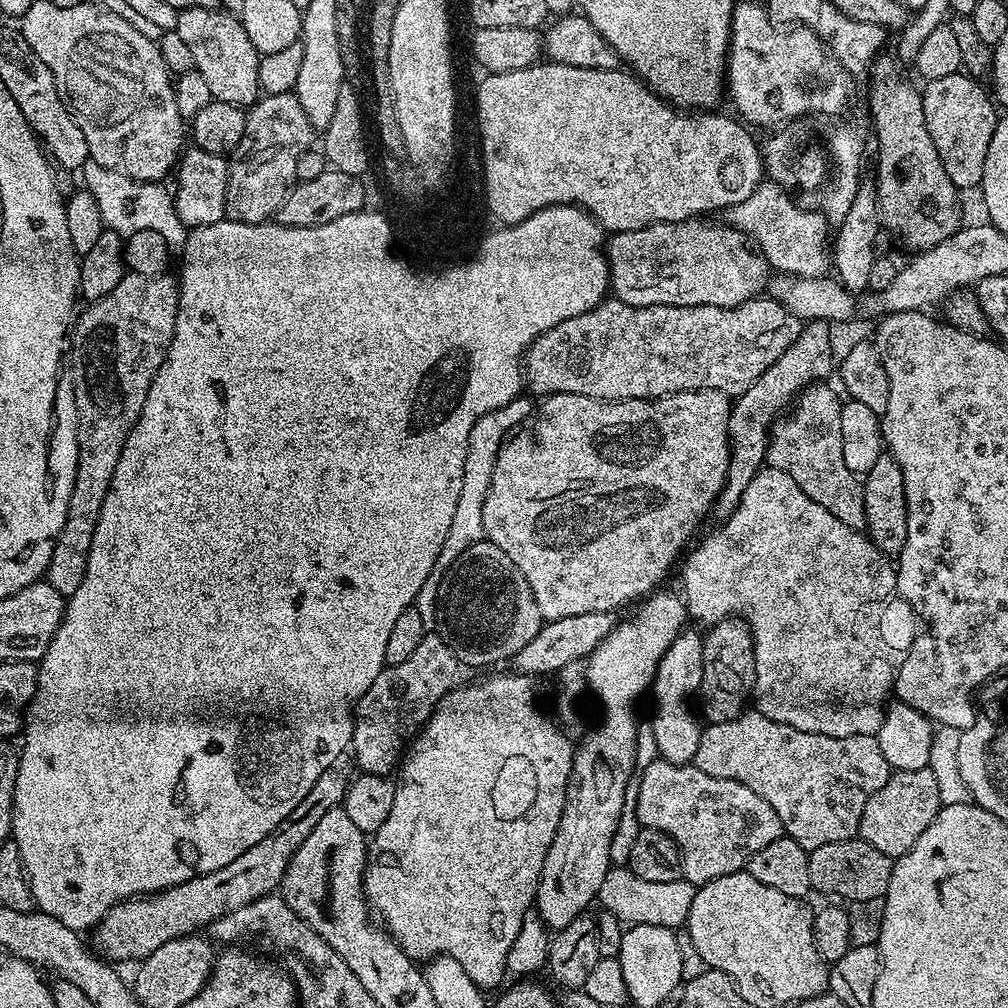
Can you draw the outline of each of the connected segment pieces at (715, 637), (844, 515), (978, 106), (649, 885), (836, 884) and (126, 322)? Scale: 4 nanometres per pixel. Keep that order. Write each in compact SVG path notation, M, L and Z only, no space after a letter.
M728 616L707 629L704 636L704 665L698 693L698 708L708 724L730 722L745 711L756 686L756 659L750 626L738 616Z
M824 382L808 385L795 401L796 409L772 425L767 463L782 470L782 474L790 474L802 491L818 502L818 506L826 506L838 522L846 522L846 526L860 530L866 522L864 485L861 477L842 462L842 400L826 385Z
M963 71L946 74L946 78L934 78L922 88L922 110L926 113L926 130L934 138L938 158L946 166L946 175L958 190L979 189L986 166L986 150L990 150L990 138L998 119L998 108L979 79Z
M626 866L609 867L599 895L601 907L626 924L664 925L677 929L687 921L697 887L681 878L674 882L651 882L638 878Z
M859 838L818 846L809 851L808 857L810 882L813 889L817 893L820 891L825 897L830 894L842 894L845 902L881 898L890 886L893 857L882 854L882 850L874 850L874 846Z
M128 272L122 278L122 282L118 282L118 286L110 290L110 294L106 294L106 298L91 301L87 305L88 309L85 312L83 309L75 317L74 327L70 332L70 364L72 360L70 375L76 403L78 466L76 481L70 494L66 522L56 540L52 561L48 563L46 573L46 582L54 586L54 590L58 590L58 594L62 594L65 598L72 596L74 590L82 586L82 578L86 574L86 562L90 554L90 542L94 538L94 526L98 526L98 514L102 510L106 490L110 490L114 466L118 466L122 446L142 414L142 406L146 402L150 382L158 366L162 366L164 355L168 353L168 343L172 341L174 322L178 314L179 297L180 285L175 275L139 276Z

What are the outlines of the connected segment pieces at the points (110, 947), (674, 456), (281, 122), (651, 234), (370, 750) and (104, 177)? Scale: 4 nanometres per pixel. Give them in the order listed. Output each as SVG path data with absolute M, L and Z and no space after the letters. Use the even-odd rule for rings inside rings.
M340 766L327 768L314 782L310 794L290 810L282 822L262 842L250 846L246 854L238 854L230 866L222 866L222 870L214 870L205 876L190 878L190 882L166 888L162 892L154 892L139 898L123 900L107 912L91 933L90 944L104 960L136 960L143 962L147 956L154 954L158 946L166 946L166 942L177 940L180 936L191 936L199 933L199 928L207 924L223 921L226 914L254 902L258 898L275 893L283 885L284 875L298 854L298 846L310 838L310 830L318 826L322 814L331 808L341 807L344 795L350 783L350 776Z
M696 388L692 392L675 392L650 400L595 400L578 393L554 393L545 395L539 402L541 404L538 404L530 419L515 429L500 445L480 515L483 535L494 546L498 546L498 550L502 550L502 554L506 554L514 566L518 566L545 621L570 618L574 614L615 613L616 608L631 600L639 601L657 586L663 585L660 583L663 582L664 575L671 570L672 563L679 558L680 551L687 546L688 539L695 534L704 515L713 511L718 494L726 482L726 470L732 461L728 427L733 401L725 392L713 388Z
M295 91L261 95L246 112L246 130L242 142L227 157L225 217L243 224L271 221L290 189L297 183L298 154L313 147L314 129Z
M693 218L691 220L681 220L679 224L651 224L638 230L609 235L606 240L606 255L608 257L608 283L611 295L624 304L629 304L635 308L641 308L642 306L722 306L723 308L737 308L738 305L746 303L747 300L757 299L763 293L760 292L763 288L765 291L770 280L768 261L753 247L748 237L743 232L739 232L737 228L729 228L723 222L703 224L704 222L703 219Z
M425 634L418 642L418 650L406 662L387 665L380 671L354 709L350 752L356 755L361 773L388 776L397 771L402 753L428 723L440 701L452 691L460 671L460 659L438 634Z
M92 160L85 162L82 175L83 187L94 194L94 202L98 202L98 211L102 213L102 222L107 231L126 238L130 234L138 234L138 230L154 230L157 234L162 234L162 238L166 238L169 249L183 249L189 229L178 218L173 193L169 189L167 192L163 183L131 180L126 178L126 174L106 170L106 166L98 166Z

